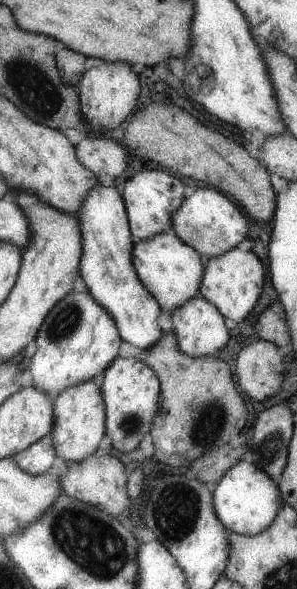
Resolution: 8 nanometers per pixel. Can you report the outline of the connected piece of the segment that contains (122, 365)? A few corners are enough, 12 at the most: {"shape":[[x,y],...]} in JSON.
{"shape":[[118,357],[99,383],[106,434],[136,450],[161,410],[160,378]]}

